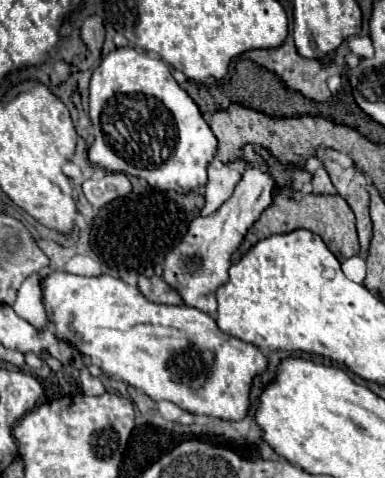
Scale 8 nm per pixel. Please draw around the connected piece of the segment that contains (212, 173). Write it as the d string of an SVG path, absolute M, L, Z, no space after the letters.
M214 160L208 166L208 186L206 186L206 206L202 208L202 216L208 216L216 212L230 196L232 190L236 188L236 182L240 182L242 174L234 170L232 166Z

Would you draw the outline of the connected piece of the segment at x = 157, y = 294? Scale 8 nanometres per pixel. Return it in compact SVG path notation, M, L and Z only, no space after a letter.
M140 276L138 288L140 288L140 292L150 302L156 302L156 304L174 304L174 306L184 304L182 298L180 298L180 294L176 294L176 290L172 290L160 276L152 276L152 278Z

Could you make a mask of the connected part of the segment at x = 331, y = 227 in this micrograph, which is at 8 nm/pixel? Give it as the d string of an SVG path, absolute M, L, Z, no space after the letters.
M282 188L278 192L278 196L274 198L274 204L266 208L266 212L262 212L262 216L258 218L258 222L250 228L250 232L246 234L240 250L234 254L234 262L246 252L250 250L256 242L272 236L272 234L286 234L292 230L310 230L314 234L318 234L324 244L328 246L328 250L342 262L350 256L356 256L360 252L360 242L358 242L358 234L356 234L356 220L354 220L354 212L352 208L346 204L344 198L340 196L318 196L318 194L304 194L304 192L292 192Z

